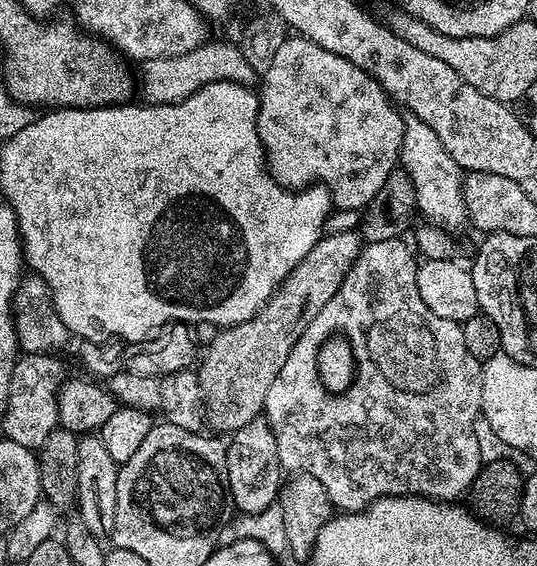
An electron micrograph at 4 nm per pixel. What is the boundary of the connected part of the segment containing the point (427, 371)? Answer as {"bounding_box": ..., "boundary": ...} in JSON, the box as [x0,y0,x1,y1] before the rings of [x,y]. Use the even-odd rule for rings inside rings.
{"bounding_box":[264,237,484,513],"boundary":[[[399,237],[384,241],[370,241],[363,246],[358,260],[352,265],[352,269],[348,269],[348,277],[344,277],[344,285],[340,285],[340,289],[336,293],[336,297],[332,297],[332,301],[325,303],[319,311],[313,312],[312,322],[304,329],[304,333],[298,344],[292,349],[292,353],[288,353],[288,361],[284,361],[284,369],[280,369],[280,373],[276,373],[276,381],[272,381],[272,389],[268,389],[264,418],[272,425],[272,433],[276,437],[279,464],[283,468],[286,466],[290,473],[302,472],[316,477],[327,490],[333,506],[342,513],[365,511],[371,503],[375,503],[377,499],[382,499],[386,495],[420,495],[439,501],[458,501],[461,500],[461,495],[463,498],[469,492],[478,471],[484,466],[482,447],[478,444],[477,433],[474,432],[474,426],[478,421],[480,423],[482,415],[483,364],[476,357],[472,357],[472,353],[468,353],[468,345],[464,345],[462,324],[444,321],[444,317],[436,317],[436,313],[432,313],[432,309],[428,309],[428,305],[424,305],[424,301],[420,301],[420,289],[416,289],[419,260],[416,258],[411,244],[409,242],[406,244],[406,241],[405,238]],[[376,327],[378,327],[380,343],[382,345],[392,343],[392,347],[388,347],[388,351],[392,349],[392,353],[388,353],[388,355],[384,353],[380,357],[366,355],[366,359],[360,359],[362,347],[364,347],[364,351],[372,351],[372,353],[386,351],[386,349],[378,349],[378,345],[376,345]],[[330,331],[334,333],[334,343],[344,343],[350,353],[350,379],[342,389],[330,387],[322,375],[322,369],[310,369],[314,365],[314,353],[316,353],[320,339],[326,337]]]}

